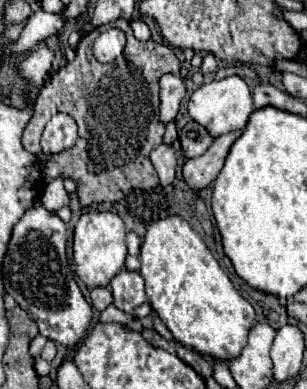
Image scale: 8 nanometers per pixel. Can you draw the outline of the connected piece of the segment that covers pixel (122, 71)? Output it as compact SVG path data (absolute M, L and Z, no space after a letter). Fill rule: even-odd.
M119 18L113 26L127 34L129 46L143 46L143 52L137 52L137 56L133 56L129 62L125 58L123 66L119 62L101 64L91 52L93 40L99 36L101 28L85 34L75 52L75 60L53 74L49 86L39 92L35 114L23 132L23 148L39 156L45 182L53 182L59 176L75 180L81 206L95 202L117 202L129 190L149 190L159 184L157 172L149 162L149 152L163 142L165 134L165 124L161 122L159 114L159 78L167 72L177 74L181 68L171 46L155 40L137 40L131 20ZM57 112L67 112L75 118L79 138L71 150L45 156L41 152L39 138L49 122L49 116Z

